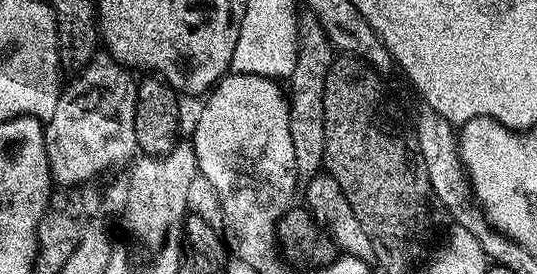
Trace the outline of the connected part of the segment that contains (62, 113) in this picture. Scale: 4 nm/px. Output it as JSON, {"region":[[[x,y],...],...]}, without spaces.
{"region":[[[98,54],[74,76],[77,77],[70,84],[68,81],[62,87],[59,106],[55,106],[55,114],[51,114],[51,118],[43,124],[49,169],[53,175],[54,185],[57,186],[96,181],[96,176],[101,176],[112,168],[124,169],[139,152],[135,138],[138,81],[133,80],[134,73],[125,65],[118,64],[113,56]]]}

